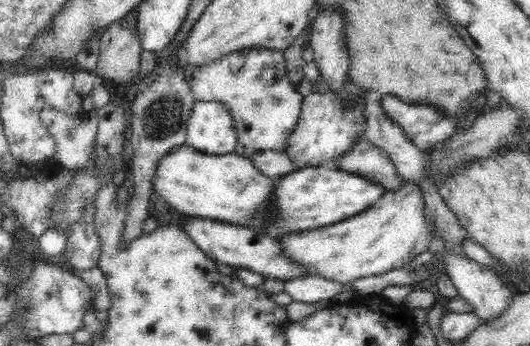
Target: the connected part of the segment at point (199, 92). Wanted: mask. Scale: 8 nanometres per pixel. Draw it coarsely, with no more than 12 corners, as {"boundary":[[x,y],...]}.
{"boundary":[[284,52],[187,67],[196,102],[229,109],[236,153],[285,152],[303,95]]}

